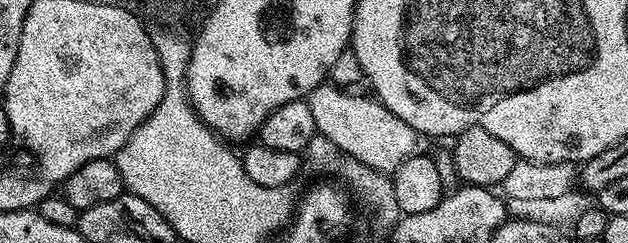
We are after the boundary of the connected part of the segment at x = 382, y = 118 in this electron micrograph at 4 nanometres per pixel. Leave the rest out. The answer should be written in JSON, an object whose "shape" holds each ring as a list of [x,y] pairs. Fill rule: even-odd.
{"shape":[[[325,83],[308,96],[317,132],[334,142],[337,149],[360,164],[380,172],[395,172],[406,158],[419,156],[423,134],[381,104],[376,98],[344,93]]]}

